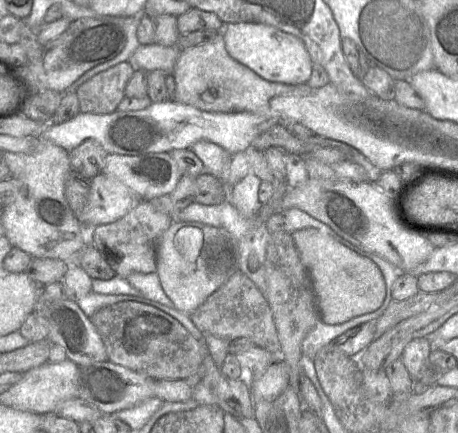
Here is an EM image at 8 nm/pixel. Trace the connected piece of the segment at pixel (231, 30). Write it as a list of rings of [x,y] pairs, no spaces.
[[[256,23],[225,24],[222,32],[229,55],[263,79],[291,85],[306,84],[310,79],[313,62],[303,41],[296,36]]]

